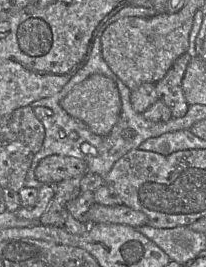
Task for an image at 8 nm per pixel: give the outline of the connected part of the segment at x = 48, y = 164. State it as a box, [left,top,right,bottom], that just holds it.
[35,155,88,184]

